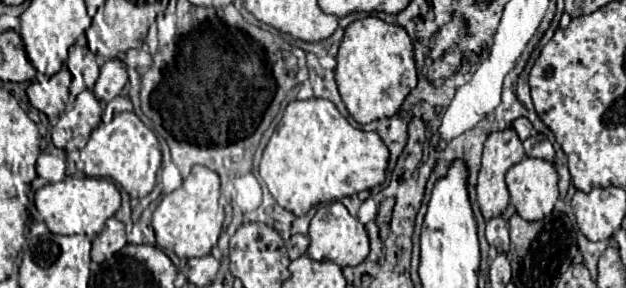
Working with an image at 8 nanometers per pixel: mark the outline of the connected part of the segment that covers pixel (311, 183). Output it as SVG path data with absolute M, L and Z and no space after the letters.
M294 100L286 106L276 132L264 148L260 176L274 200L288 212L304 216L312 206L372 190L386 178L390 152L376 132L354 128L330 100Z

